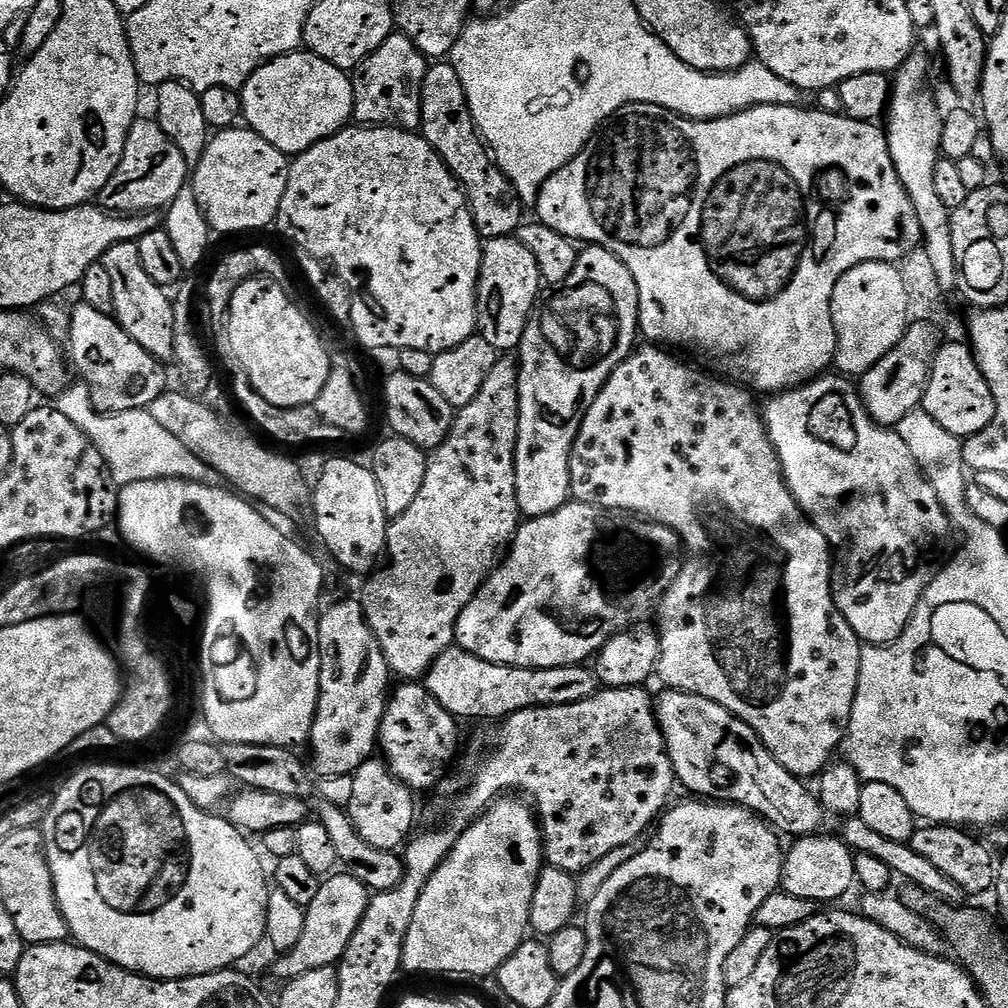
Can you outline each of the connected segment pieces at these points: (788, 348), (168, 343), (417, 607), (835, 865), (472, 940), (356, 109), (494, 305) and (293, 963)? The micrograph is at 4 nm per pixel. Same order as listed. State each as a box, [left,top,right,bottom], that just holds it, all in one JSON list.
[[534,104,924,394],[102,242,175,361],[362,359,522,681],[780,834,856,902],[403,794,545,977],[351,34,430,132],[476,236,542,354],[272,874,369,982]]

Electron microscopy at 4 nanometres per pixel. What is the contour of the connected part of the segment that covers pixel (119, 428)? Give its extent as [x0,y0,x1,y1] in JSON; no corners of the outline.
[54,382,214,486]

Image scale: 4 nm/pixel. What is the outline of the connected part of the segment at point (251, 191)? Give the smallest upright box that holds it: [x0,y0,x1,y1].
[190,126,290,233]

